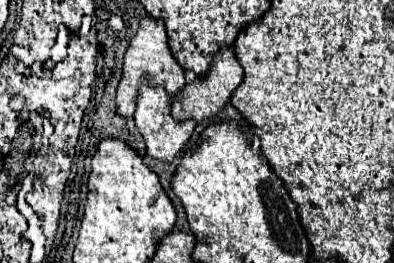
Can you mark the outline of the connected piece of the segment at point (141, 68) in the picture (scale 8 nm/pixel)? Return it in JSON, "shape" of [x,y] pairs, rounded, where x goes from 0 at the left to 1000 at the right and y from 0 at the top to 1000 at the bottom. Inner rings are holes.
{"shape":[[[360,61],[355,68],[355,99],[340,129],[340,144],[330,152],[320,205],[315,205],[315,251],[310,251],[310,304],[299,319],[299,350],[294,350],[294,388],[299,388],[299,433],[335,449],[340,441],[340,403],[345,403],[345,365],[350,365],[350,319],[360,312],[360,297],[381,281],[381,304],[391,319],[411,319],[421,335],[421,350],[431,365],[452,357],[452,342],[472,319],[467,304],[467,266],[462,251],[447,236],[447,221],[437,213],[431,183],[426,183],[426,137],[421,137],[421,106],[416,84],[386,61]]]}

